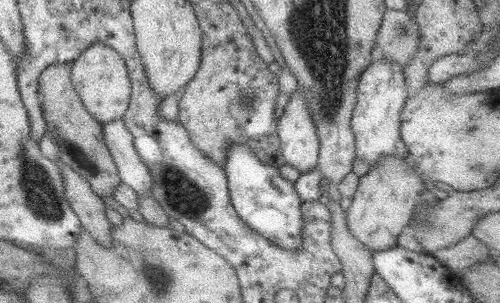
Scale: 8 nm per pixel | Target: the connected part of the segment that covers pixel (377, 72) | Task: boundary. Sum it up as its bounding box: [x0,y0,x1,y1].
[351,57,409,167]

